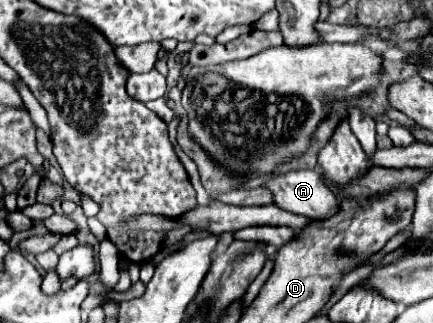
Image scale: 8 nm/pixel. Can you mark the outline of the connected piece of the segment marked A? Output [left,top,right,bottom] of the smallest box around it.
[266,170,340,220]

